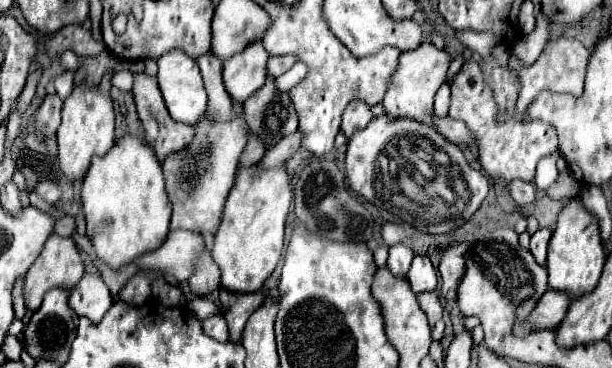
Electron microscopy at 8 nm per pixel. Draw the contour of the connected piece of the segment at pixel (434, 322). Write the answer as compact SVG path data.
M434 291L430 293L420 293L418 295L418 305L428 317L428 325L432 329L432 341L440 341L444 333L444 321L442 321L442 305L440 299Z

